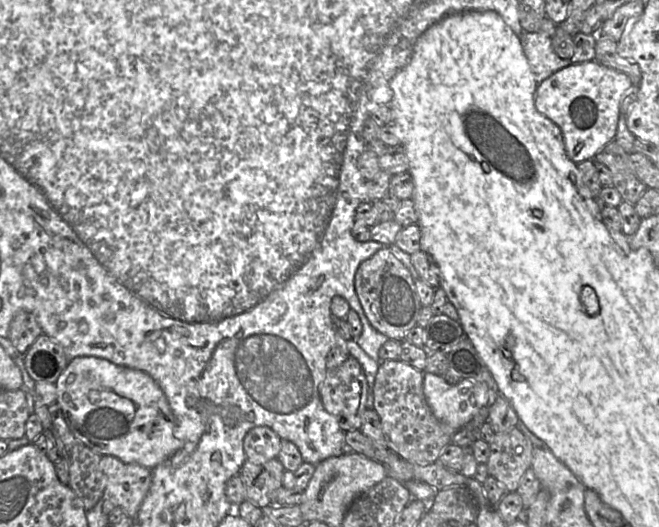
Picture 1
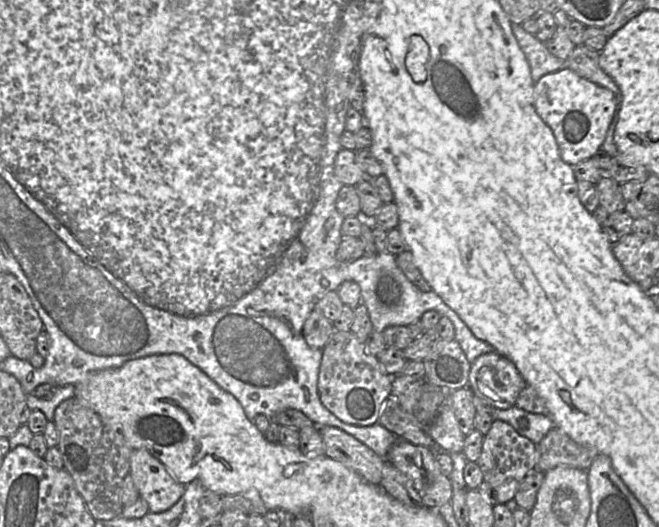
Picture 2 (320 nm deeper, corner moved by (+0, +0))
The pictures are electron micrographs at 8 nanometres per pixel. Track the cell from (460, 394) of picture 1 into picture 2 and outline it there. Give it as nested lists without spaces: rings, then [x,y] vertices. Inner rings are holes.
[[[496,351],[480,355],[471,364],[468,387],[495,408],[513,407],[526,386],[515,364]]]

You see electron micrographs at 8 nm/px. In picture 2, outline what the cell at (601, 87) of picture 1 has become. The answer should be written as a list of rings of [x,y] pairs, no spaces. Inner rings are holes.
[[[570,68],[545,74],[534,84],[536,113],[552,132],[560,157],[570,166],[596,154],[618,105],[619,100],[612,91],[581,77]]]

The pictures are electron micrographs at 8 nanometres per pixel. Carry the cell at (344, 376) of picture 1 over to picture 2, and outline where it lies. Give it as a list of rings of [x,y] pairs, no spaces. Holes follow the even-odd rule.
[[[335,331],[322,350],[322,360],[318,378],[318,392],[322,404],[344,423],[356,426],[372,426],[379,421],[383,404],[391,395],[392,376],[382,368],[377,357],[369,354],[364,341],[351,331]]]

